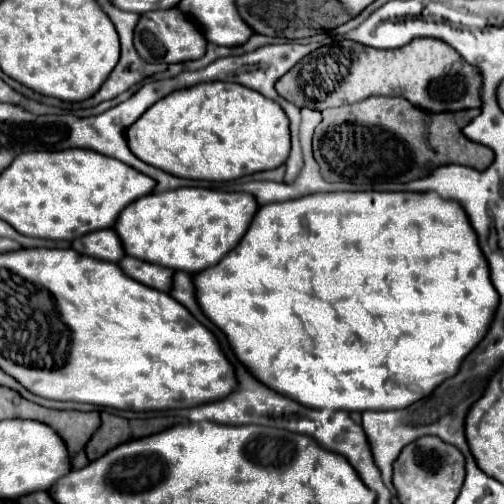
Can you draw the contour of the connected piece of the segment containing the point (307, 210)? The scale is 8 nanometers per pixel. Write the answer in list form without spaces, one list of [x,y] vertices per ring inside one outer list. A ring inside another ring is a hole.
[[[324,192],[260,206],[238,246],[218,264],[194,274],[194,288],[202,312],[226,334],[236,358],[258,382],[302,406],[346,412],[398,410],[428,396],[446,376],[458,372],[470,348],[474,348],[486,334],[486,328],[490,328],[494,308],[498,306],[498,292],[492,286],[486,258],[478,248],[478,238],[466,214],[460,204],[442,200],[432,192]]]

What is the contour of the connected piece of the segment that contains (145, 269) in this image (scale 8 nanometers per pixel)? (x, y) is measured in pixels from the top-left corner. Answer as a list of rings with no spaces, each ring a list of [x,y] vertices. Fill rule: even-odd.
[[[124,256],[118,266],[134,280],[150,286],[150,288],[156,288],[160,292],[168,292],[170,286],[172,286],[172,270],[170,268],[162,268],[158,264],[146,264],[138,258],[132,258],[132,256]]]

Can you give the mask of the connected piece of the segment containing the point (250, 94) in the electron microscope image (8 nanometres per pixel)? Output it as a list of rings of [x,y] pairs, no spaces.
[[[232,82],[196,84],[154,102],[126,132],[130,152],[168,174],[226,182],[278,168],[290,152],[290,130],[282,108],[252,88]]]

